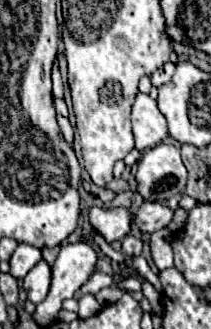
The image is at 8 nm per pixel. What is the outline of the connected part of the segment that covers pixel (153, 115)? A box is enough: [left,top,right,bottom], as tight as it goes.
[132,92,168,152]

